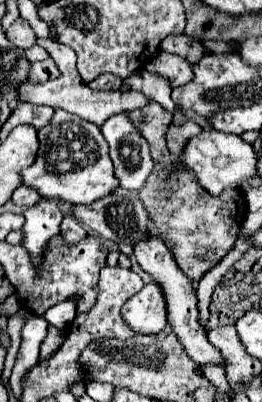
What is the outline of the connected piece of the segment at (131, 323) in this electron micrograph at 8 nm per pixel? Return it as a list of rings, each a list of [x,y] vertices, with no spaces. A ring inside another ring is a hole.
[[[148,283],[122,305],[120,313],[124,317],[124,323],[134,333],[160,333],[166,325],[166,303],[160,287],[156,283]]]

